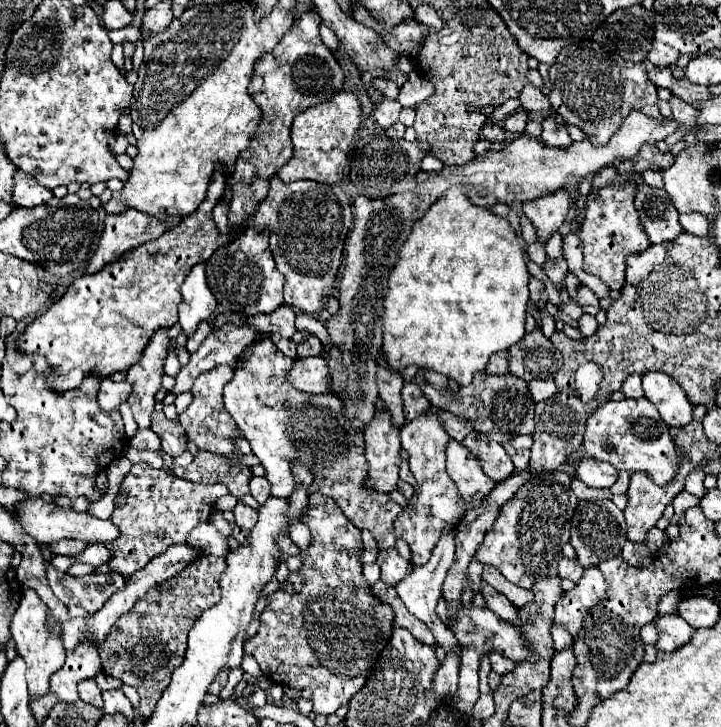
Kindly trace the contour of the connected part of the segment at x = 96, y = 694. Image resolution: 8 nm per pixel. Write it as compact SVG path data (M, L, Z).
M84 679L80 681L80 687L78 687L78 693L80 693L80 699L90 703L90 705L96 705L96 707L102 707L102 691L96 687L94 679Z

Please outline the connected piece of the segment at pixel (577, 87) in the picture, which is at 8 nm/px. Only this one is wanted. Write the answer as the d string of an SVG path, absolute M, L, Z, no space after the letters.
M592 45L564 47L550 65L550 81L554 83L554 89L548 93L548 99L556 113L566 123L576 123L594 145L606 145L620 127L620 119L634 109L656 119L662 117L656 107L656 85L648 79L646 67L642 63L616 59L616 55L608 55Z

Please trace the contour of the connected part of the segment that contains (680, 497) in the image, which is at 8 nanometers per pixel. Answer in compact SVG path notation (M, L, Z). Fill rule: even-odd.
M680 491L680 493L674 497L674 501L672 501L672 507L674 507L674 511L676 511L674 517L672 517L672 523L678 525L678 521L684 519L684 511L690 509L692 505L698 505L698 497L694 497L694 495L686 493L686 491Z

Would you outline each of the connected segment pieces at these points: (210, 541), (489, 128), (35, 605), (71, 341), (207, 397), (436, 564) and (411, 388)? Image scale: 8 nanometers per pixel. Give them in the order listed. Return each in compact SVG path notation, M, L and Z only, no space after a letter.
M200 523L186 539L190 545L200 547L208 555L228 555L228 541L216 531L212 523Z
M490 121L482 127L482 135L484 135L484 139L488 139L490 143L504 142L506 140L506 131L504 131L501 126Z
M24 593L24 597L12 617L12 623L10 623L12 639L16 641L16 651L18 651L18 655L24 657L24 661L28 665L26 679L28 679L28 691L32 697L48 693L50 675L54 671L58 671L66 659L66 649L62 645L62 639L54 631L48 631L48 625L46 625L48 617L52 617L52 611L48 609L48 605L36 593Z
M218 167L206 199L192 215L184 217L182 225L166 231L152 243L128 251L102 271L74 279L68 291L44 315L26 325L18 337L18 349L24 355L42 355L54 363L46 381L52 391L76 389L90 375L108 379L116 371L126 371L140 359L158 327L172 327L176 323L182 299L180 285L188 271L196 263L208 261L218 247L234 237L222 235L212 221L212 209L224 197L224 185L226 179Z
M220 365L220 367L214 367L212 371L206 371L202 373L194 385L192 385L192 395L194 395L194 401L188 405L188 409L178 417L180 425L186 429L188 437L192 439L192 443L198 445L198 449L202 451L210 451L214 455L220 455L220 457L230 457L230 459L240 459L242 453L236 445L236 439L240 439L240 431L238 427L232 423L230 415L224 411L224 405L222 405L222 389L226 383L232 381L232 375L234 375L234 369L228 367L228 365Z
M445 528L442 532L440 543L436 543L436 547L434 547L434 551L432 551L430 561L428 561L426 565L422 565L422 567L416 567L416 571L412 571L408 577L404 577L404 579L394 587L396 593L400 593L400 599L404 601L404 605L406 605L418 619L422 619L422 621L428 625L428 629L432 631L432 635L434 635L434 639L436 639L436 645L442 647L446 655L452 655L452 653L454 653L454 655L460 655L460 649L462 649L460 643L458 643L458 639L456 639L456 635L442 623L442 619L440 619L438 613L436 613L436 601L438 601L438 597L442 595L442 581L444 581L444 577L446 577L446 573L448 573L448 567L452 565L455 558L455 533L456 528Z
M406 383L402 387L402 399L404 399L404 415L406 415L406 421L412 421L420 413L430 411L430 403L424 397L422 389L416 387L416 383Z

